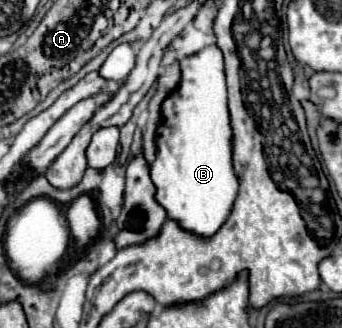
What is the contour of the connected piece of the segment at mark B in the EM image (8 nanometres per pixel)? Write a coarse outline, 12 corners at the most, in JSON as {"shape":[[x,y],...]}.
{"shape":[[218,45],[162,101],[154,199],[210,239],[238,197]]}

